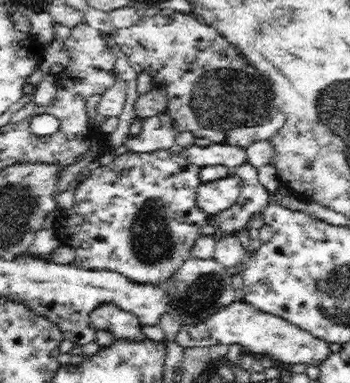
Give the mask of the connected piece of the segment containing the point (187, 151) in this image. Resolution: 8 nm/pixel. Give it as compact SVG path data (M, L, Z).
M212 143L205 147L194 144L184 148L181 155L183 159L187 159L191 164L196 164L200 168L223 165L233 170L236 166L247 163L246 150L228 144Z

